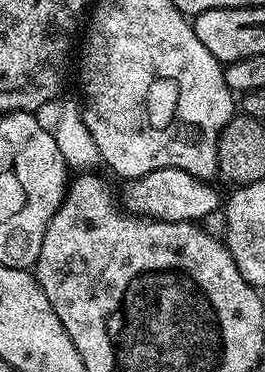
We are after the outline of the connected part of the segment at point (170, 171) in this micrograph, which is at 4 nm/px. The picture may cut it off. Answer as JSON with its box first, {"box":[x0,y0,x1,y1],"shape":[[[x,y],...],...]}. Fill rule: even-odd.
{"box":[119,166,219,224],"shape":[[[164,166],[155,172],[130,177],[126,182],[129,183],[122,188],[121,194],[119,190],[120,205],[130,215],[147,218],[154,222],[191,222],[197,224],[207,216],[207,212],[218,209],[219,206],[217,190],[213,187],[213,184],[210,184],[206,179],[196,178],[187,172],[183,172],[180,166]]]}

